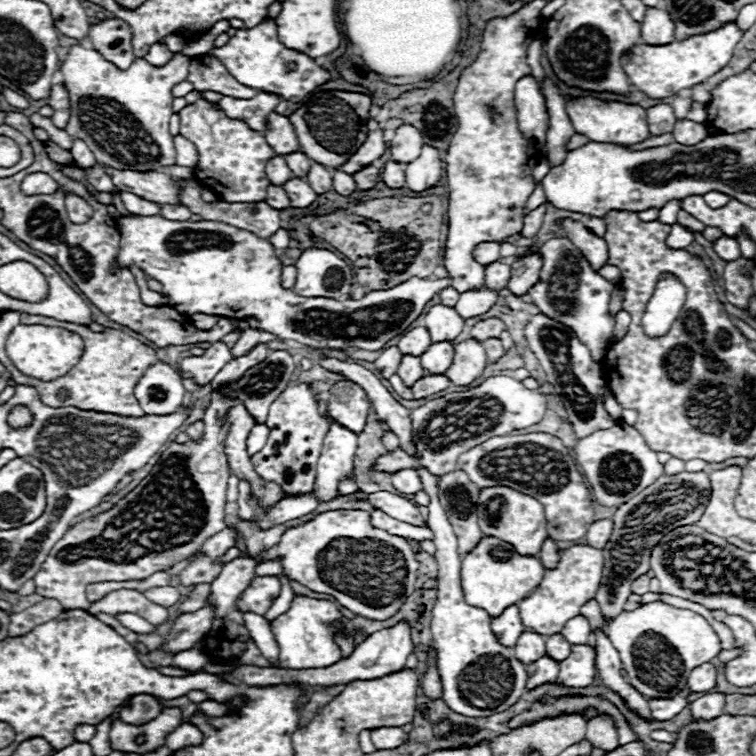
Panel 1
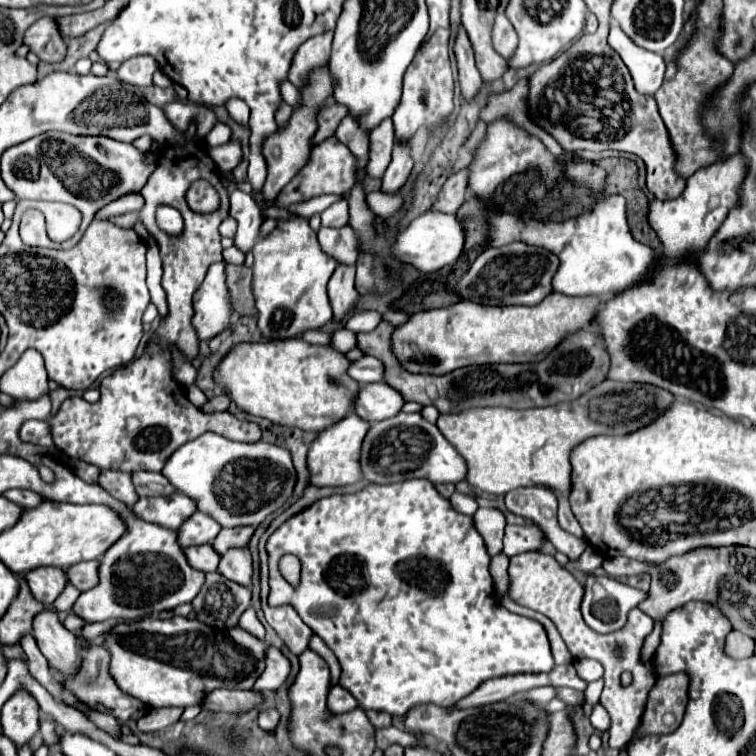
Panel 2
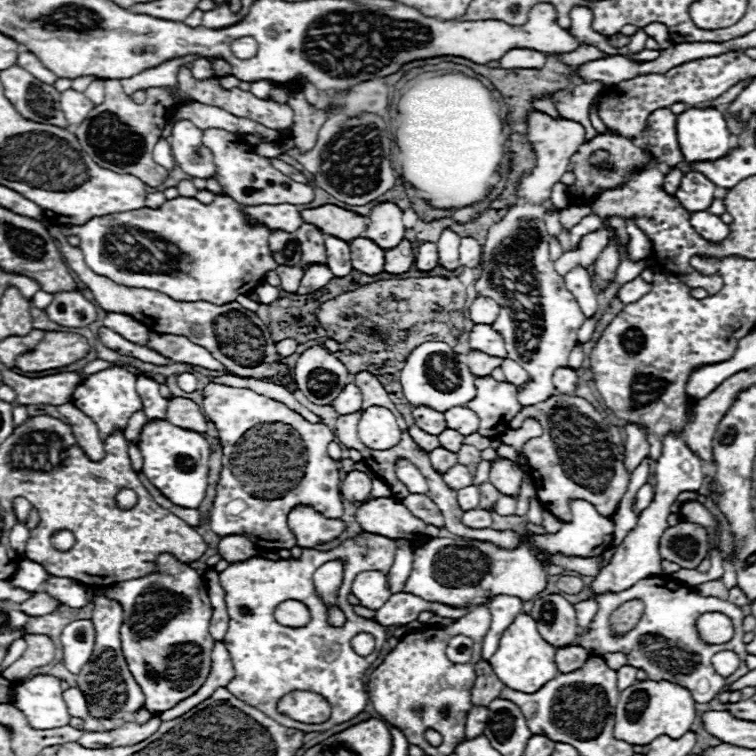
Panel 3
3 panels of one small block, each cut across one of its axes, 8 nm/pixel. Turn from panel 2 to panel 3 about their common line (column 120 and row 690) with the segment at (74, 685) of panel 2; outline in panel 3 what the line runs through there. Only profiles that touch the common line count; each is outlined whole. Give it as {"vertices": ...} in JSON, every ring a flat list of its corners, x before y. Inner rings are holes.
{"vertices":[[652,576,652,578,640,580,638,584,626,588,622,592,598,594,596,602,598,602,598,614,592,620,592,632,578,634,578,644,582,644,586,650,592,650,598,656,604,656,608,652,622,652,622,654,626,654,628,664,634,668,642,668,648,674,648,678,670,680,674,684,688,688,692,692,694,702,710,702,712,698,716,698,716,694,722,692,722,688,726,684,732,684,740,676,748,674,748,668,744,664,746,644,742,640,742,636,744,636,744,632,742,632,744,612,736,604,730,604,728,600,720,600,714,596,708,596,708,598,698,596,692,588,688,588,686,584,682,584,678,580,672,580,670,576],[628,600,642,600,644,614,630,632,616,638,612,628,610,628,610,614,620,604,624,604],[704,612,724,612,726,616,730,616,730,620,734,624,732,640,718,644,718,646,702,644,698,638,698,632,696,632,694,620,698,616,702,616],[722,650,730,650,730,652,738,654,738,658,740,658,738,670,734,674,730,674,728,678,722,678,710,662,712,656,716,652,722,652]]}

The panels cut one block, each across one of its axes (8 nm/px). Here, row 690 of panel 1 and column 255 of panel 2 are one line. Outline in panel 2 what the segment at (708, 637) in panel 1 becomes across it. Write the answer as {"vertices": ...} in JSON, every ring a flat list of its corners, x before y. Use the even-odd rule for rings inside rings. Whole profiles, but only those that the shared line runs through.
{"vertices":[[174,616,170,620,144,618,142,622,118,622,106,640,106,650,110,652,110,676,118,682,118,688,134,698,140,698,146,706,162,708,162,706,194,706,200,704,204,694,214,688,232,688,232,690,252,690,254,680,262,674,264,668,264,652,266,646,254,638,252,634,230,628,216,630,198,620,188,620,182,616]]}

